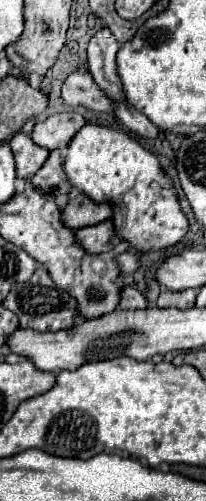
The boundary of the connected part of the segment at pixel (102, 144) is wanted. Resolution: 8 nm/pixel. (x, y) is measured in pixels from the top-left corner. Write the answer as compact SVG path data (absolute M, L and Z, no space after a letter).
M85 124L63 154L63 170L73 188L79 188L93 202L113 204L115 236L135 248L139 254L175 246L189 222L179 206L171 178L159 166L159 160L141 144L131 140L125 132L117 132L97 124Z

